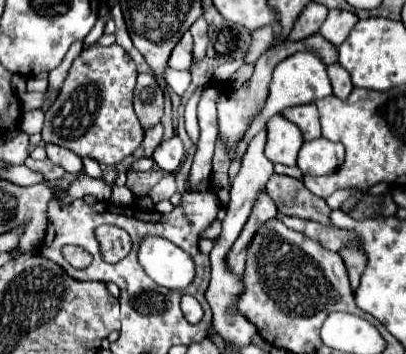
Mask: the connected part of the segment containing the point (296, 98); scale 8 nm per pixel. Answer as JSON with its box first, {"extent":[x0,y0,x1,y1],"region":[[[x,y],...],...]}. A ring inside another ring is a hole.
{"extent":[229,51,331,185],"region":[[[303,51],[303,53],[295,53],[287,59],[283,59],[275,71],[273,71],[273,79],[271,79],[271,85],[269,85],[269,97],[267,97],[267,103],[263,107],[263,111],[256,117],[251,123],[248,131],[241,140],[237,148],[237,157],[233,160],[229,167],[229,181],[230,185],[233,179],[236,177],[242,158],[247,150],[248,142],[260,131],[265,128],[267,121],[275,115],[275,113],[281,113],[283,109],[287,107],[297,107],[297,105],[307,105],[307,103],[313,103],[317,99],[323,99],[323,97],[329,97],[331,95],[331,81],[327,77],[327,67],[321,59],[317,59],[317,55],[313,55],[311,51]]]}

